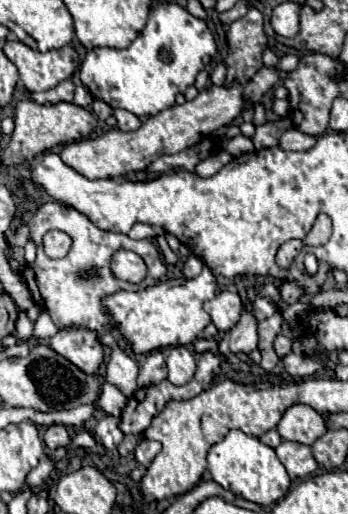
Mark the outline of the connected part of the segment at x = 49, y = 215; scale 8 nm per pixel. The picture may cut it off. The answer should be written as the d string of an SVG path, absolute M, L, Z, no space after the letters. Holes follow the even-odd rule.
M58 201L44 203L30 217L30 221L26 225L32 231L32 241L36 245L38 257L30 265L30 279L28 279L28 265L24 267L22 277L24 277L26 283L30 283L30 289L32 289L30 293L32 293L34 303L40 305L42 309L48 309L48 313L52 315L52 321L56 323L56 327L84 325L88 329L102 331L110 323L110 315L102 307L104 297L108 297L108 295L112 295L116 291L140 291L140 289L146 289L150 285L162 283L166 279L166 263L162 261L162 255L160 255L158 247L150 239L132 241L128 235L102 231L86 215L76 211L74 207L62 205ZM52 229L60 229L60 231L64 231L64 233L68 233L72 237L72 249L64 259L50 259L44 253L42 237L44 237L44 233L48 233ZM118 249L130 249L130 251L138 253L146 261L148 277L142 283L138 283L138 285L122 283L110 273L110 257ZM86 271L94 271L96 277L84 277Z

